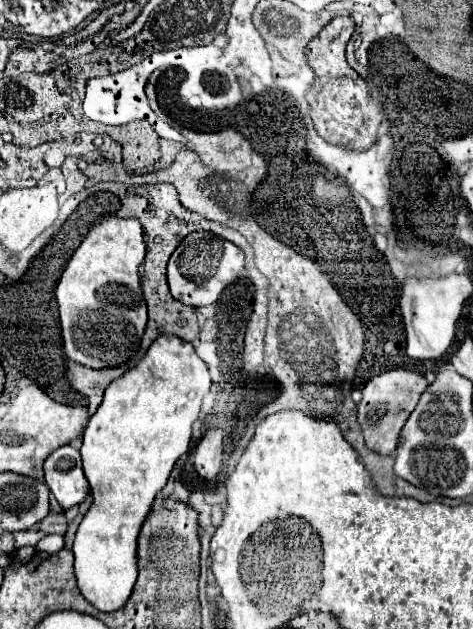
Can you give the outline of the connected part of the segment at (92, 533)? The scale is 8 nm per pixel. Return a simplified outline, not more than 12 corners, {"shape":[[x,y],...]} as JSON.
{"shape":[[164,335],[108,385],[80,453],[78,589],[120,609],[136,537],[212,381]]}

